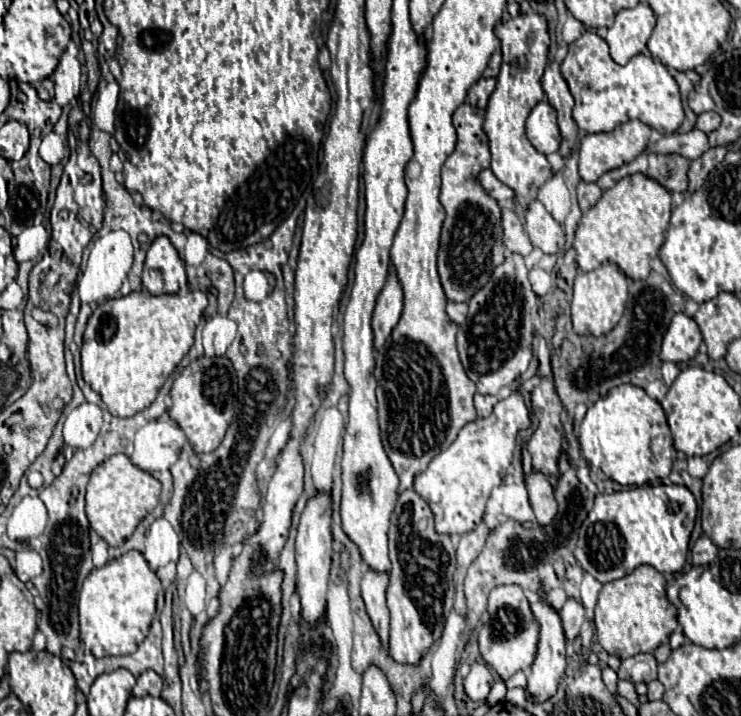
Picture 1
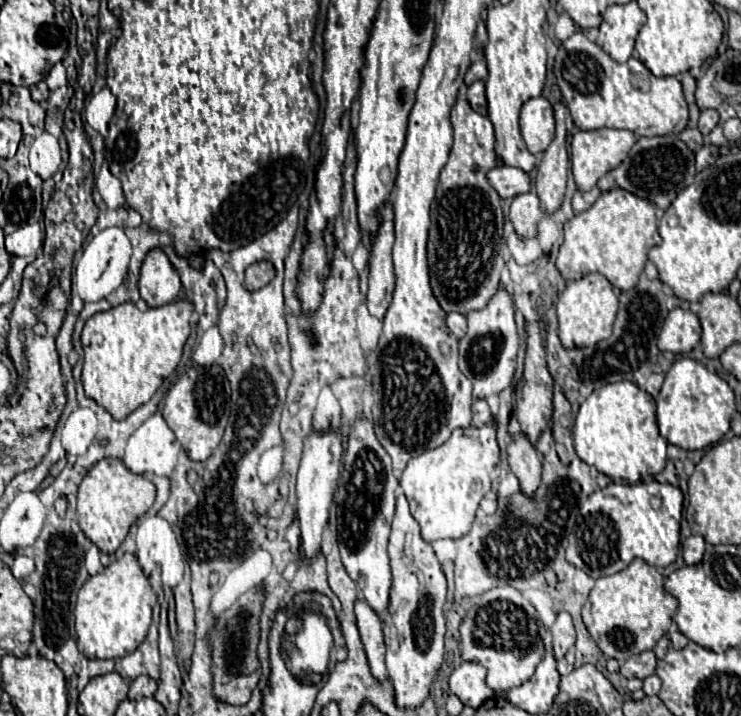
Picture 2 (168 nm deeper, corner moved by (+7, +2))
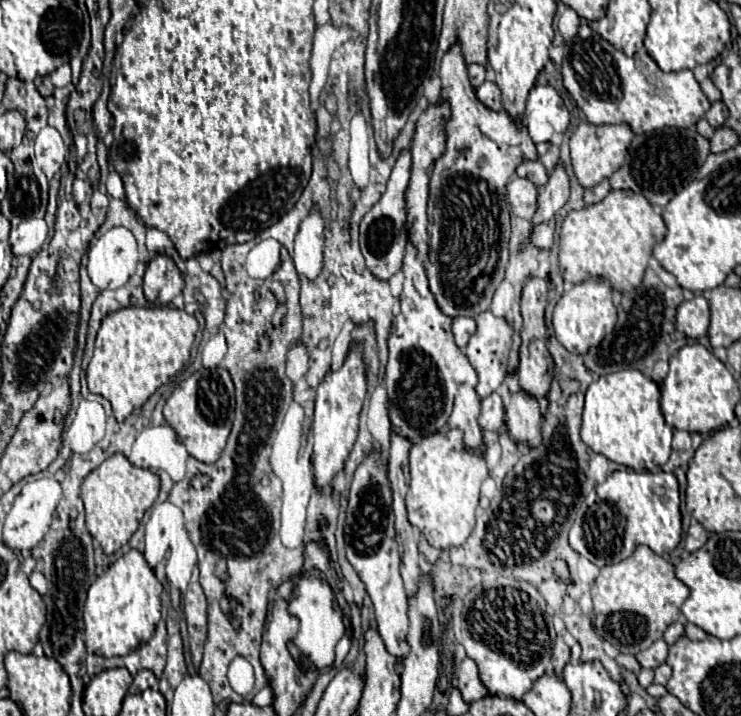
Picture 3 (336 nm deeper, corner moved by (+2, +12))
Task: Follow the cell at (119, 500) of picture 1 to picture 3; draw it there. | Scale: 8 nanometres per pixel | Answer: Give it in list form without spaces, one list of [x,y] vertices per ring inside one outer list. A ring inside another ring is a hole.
[[[122,454],[110,456],[94,472],[86,476],[80,490],[80,498],[86,508],[86,528],[92,534],[92,538],[100,542],[104,554],[110,556],[124,544],[128,544],[132,534],[138,530],[144,512],[156,502],[158,492],[160,492],[158,474],[146,468],[136,468]]]

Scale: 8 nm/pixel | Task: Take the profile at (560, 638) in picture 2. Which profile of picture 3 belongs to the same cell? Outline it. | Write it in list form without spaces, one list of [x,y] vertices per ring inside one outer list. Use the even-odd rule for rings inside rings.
[[[558,638],[554,644],[554,650],[552,650],[552,668],[554,668],[556,676],[562,674],[562,668],[566,666],[566,662],[568,662],[568,646]]]

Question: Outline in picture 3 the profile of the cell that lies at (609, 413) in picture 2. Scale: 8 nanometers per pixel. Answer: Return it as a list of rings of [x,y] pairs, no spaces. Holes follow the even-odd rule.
[[[620,370],[592,382],[586,390],[582,440],[598,454],[604,454],[612,462],[624,464],[634,470],[652,470],[654,466],[666,464],[672,448],[672,428],[666,424],[660,410],[660,388],[654,380],[646,378],[640,370]]]

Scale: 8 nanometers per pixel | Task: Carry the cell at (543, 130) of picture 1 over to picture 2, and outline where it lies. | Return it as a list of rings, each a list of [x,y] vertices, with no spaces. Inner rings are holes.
[[[537,96],[523,104],[521,108],[521,136],[533,154],[541,154],[553,140],[555,134],[555,120],[553,120],[553,106],[547,98]]]

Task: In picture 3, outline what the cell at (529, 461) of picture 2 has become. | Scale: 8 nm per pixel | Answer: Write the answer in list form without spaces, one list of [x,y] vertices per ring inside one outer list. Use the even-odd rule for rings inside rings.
[[[520,390],[508,396],[506,400],[506,426],[510,436],[516,442],[526,442],[528,446],[538,446],[542,414],[538,408],[538,400],[528,392]]]

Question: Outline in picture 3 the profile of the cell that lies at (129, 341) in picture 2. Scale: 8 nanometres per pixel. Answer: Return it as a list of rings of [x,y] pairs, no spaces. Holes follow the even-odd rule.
[[[128,306],[118,312],[108,314],[102,320],[102,328],[96,338],[96,350],[86,368],[88,390],[92,394],[104,396],[112,404],[116,420],[124,422],[134,412],[134,408],[140,408],[162,384],[166,384],[176,372],[180,372],[180,368],[190,358],[190,350],[192,350],[196,332],[198,332],[196,318],[186,314],[184,310],[170,308],[170,306],[156,306],[156,308]]]

